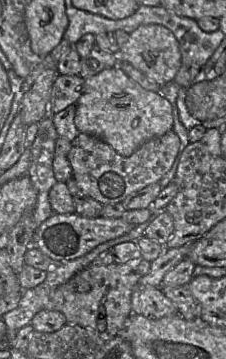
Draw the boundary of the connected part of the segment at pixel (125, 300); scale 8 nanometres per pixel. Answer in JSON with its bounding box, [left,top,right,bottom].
[44,259,150,342]

